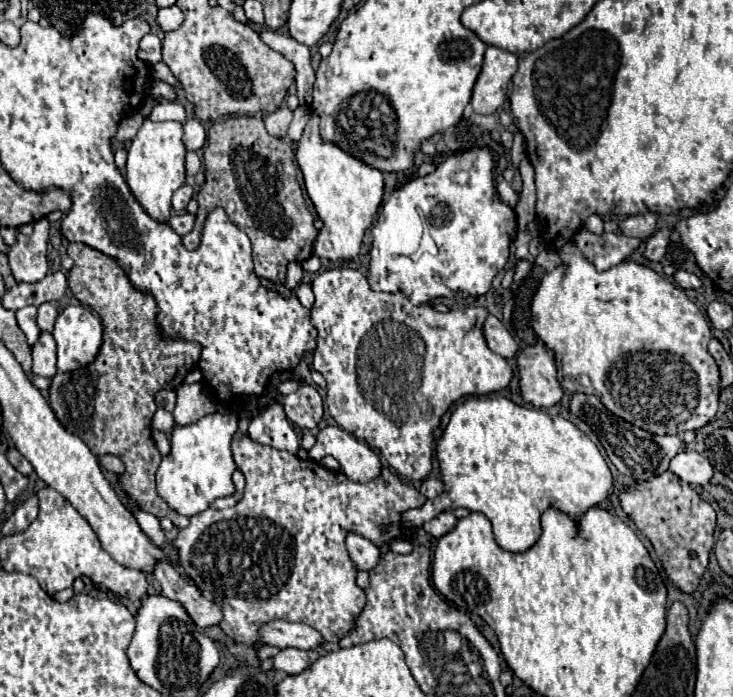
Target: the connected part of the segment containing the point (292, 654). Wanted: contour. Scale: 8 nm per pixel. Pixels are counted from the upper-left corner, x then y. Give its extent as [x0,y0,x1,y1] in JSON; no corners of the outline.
[274,649,318,675]

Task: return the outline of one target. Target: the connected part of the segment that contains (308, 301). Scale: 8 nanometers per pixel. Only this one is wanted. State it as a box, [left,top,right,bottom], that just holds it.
[296,283,314,309]

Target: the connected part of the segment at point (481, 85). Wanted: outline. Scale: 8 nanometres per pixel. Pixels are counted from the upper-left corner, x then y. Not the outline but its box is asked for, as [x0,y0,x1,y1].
[472,47,518,115]

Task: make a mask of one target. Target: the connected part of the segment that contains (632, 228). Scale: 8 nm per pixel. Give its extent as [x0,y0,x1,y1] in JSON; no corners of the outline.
[620,213,658,239]

